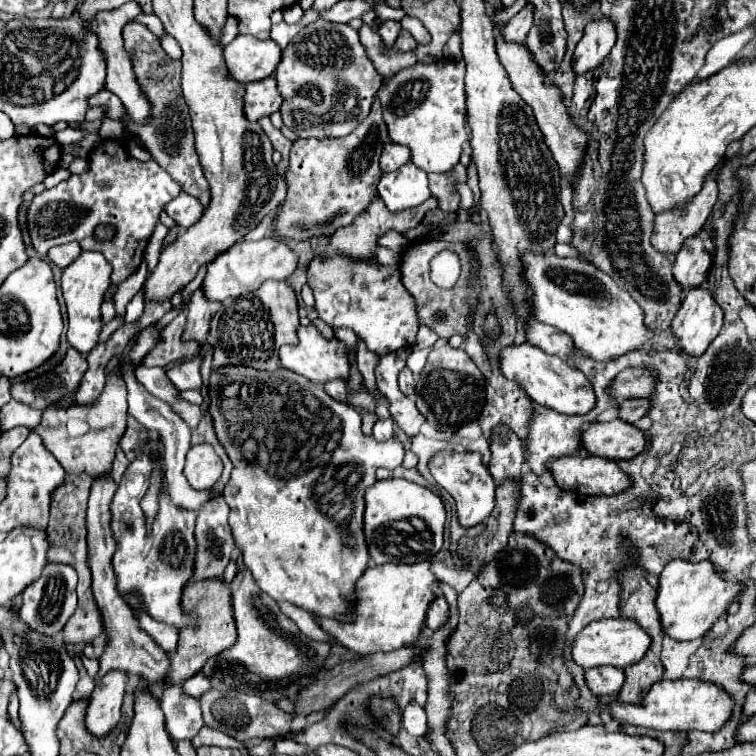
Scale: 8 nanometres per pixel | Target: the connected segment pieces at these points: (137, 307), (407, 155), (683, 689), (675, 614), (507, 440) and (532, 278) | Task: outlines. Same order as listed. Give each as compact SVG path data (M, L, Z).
M143 287L140 291L132 298L126 307L125 322L135 322L143 313L144 309L144 298Z
M387 143L383 147L383 153L381 153L381 169L383 169L383 173L397 171L399 167L403 167L409 161L411 161L411 151L405 145Z
M661 679L651 687L651 691L643 697L641 703L637 705L627 705L621 701L611 703L609 715L617 719L619 723L629 723L629 725L641 725L649 729L659 729L659 731L709 731L715 733L723 729L733 717L735 709L735 699L723 691L723 687L709 683L709 681L699 681L699 679Z
M675 559L665 565L659 575L659 591L657 591L657 611L661 615L661 623L665 633L677 641L703 639L713 623L729 611L731 601L739 599L745 591L745 585L739 581L727 581L721 577L719 569L711 565L711 561L683 561Z
M505 425L495 427L495 433L491 435L491 453L493 457L489 471L497 485L503 485L505 479L521 479L521 467L525 463L523 449L519 445L519 439L515 439L515 433L511 433L511 429Z
M523 255L523 281L533 293L533 317L571 335L575 347L593 361L613 361L643 347L655 333L645 325L643 309L613 277L591 263L549 255Z

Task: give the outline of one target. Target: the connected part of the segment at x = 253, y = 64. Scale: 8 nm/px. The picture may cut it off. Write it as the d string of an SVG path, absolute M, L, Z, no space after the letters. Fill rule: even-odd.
M237 35L223 47L229 73L243 85L273 75L281 61L281 53L283 51L279 45L275 45L275 41L259 41L251 35Z

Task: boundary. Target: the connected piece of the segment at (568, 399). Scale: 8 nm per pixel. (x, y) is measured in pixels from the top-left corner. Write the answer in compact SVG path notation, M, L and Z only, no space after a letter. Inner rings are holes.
M531 343L511 345L501 349L501 371L505 377L519 381L519 385L533 397L537 405L549 407L563 415L585 415L595 407L595 393L583 373L571 367L569 361L551 357Z

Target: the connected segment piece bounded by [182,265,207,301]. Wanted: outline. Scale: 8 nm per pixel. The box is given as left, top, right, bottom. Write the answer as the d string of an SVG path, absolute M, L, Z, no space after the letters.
M202 265L196 275L196 277L184 288L182 294L182 301L188 301L193 292L201 287L204 280L207 265Z

